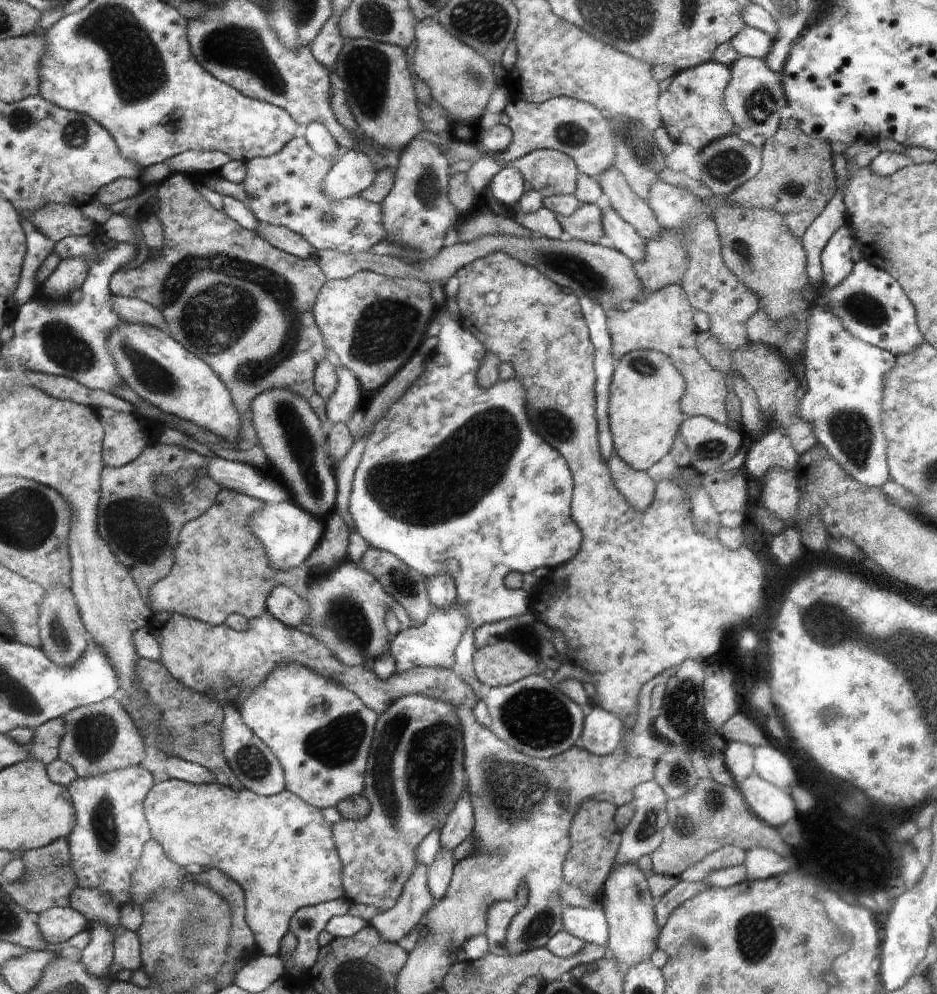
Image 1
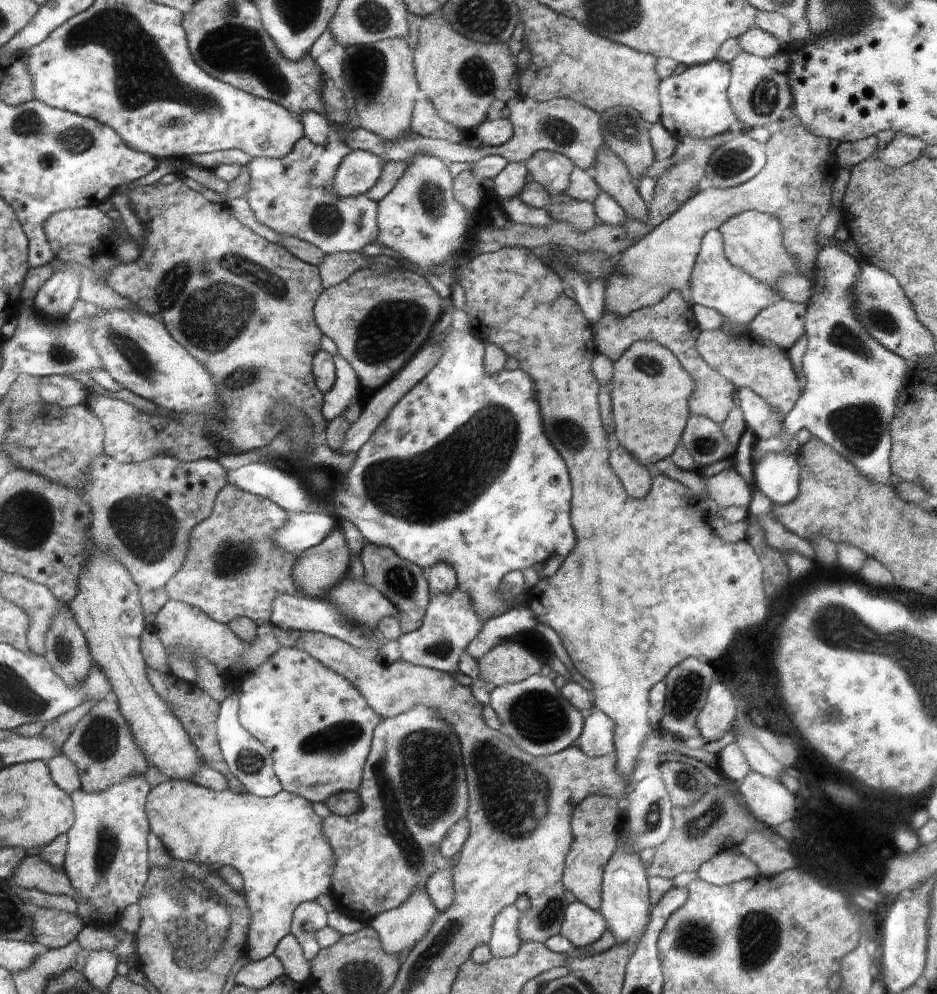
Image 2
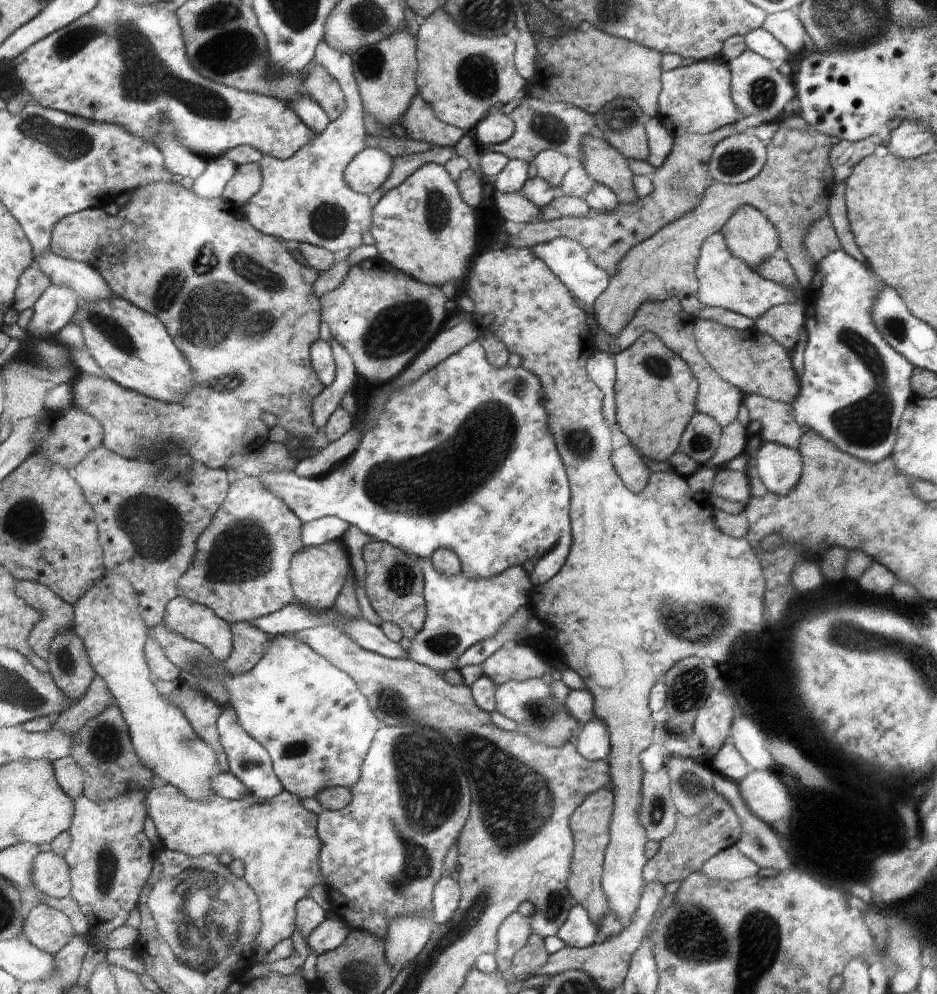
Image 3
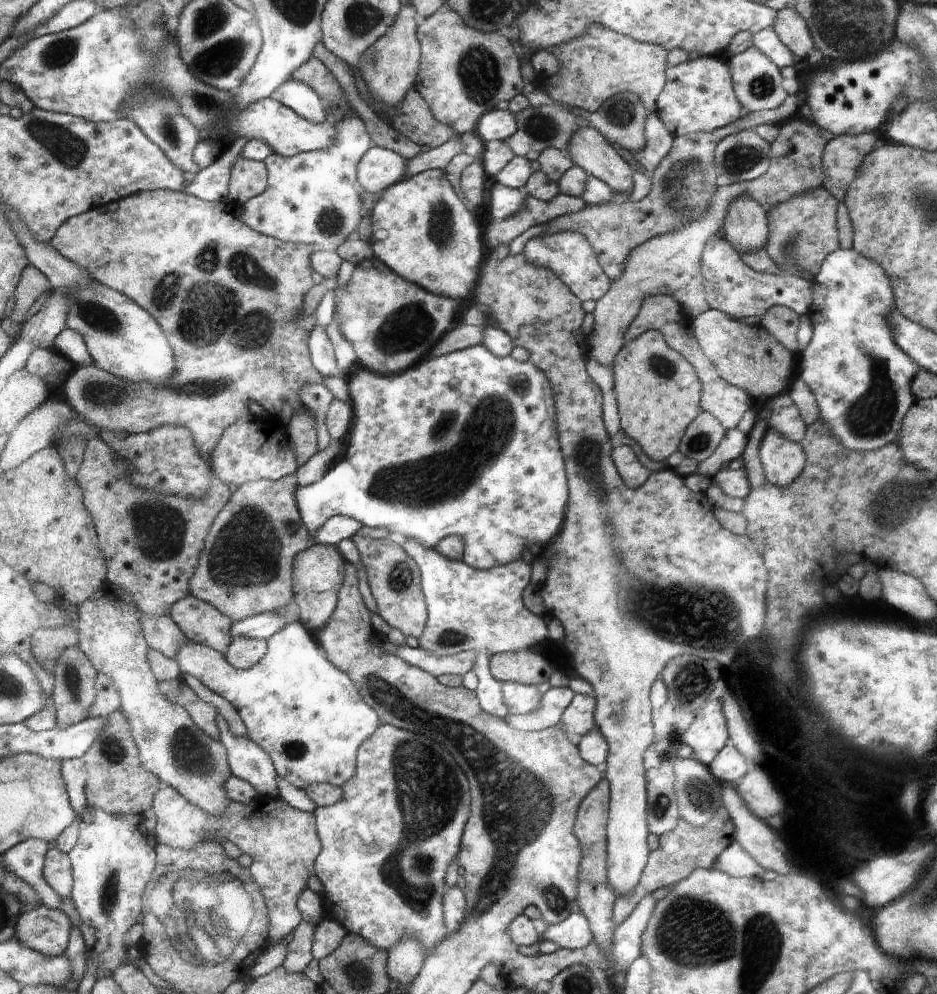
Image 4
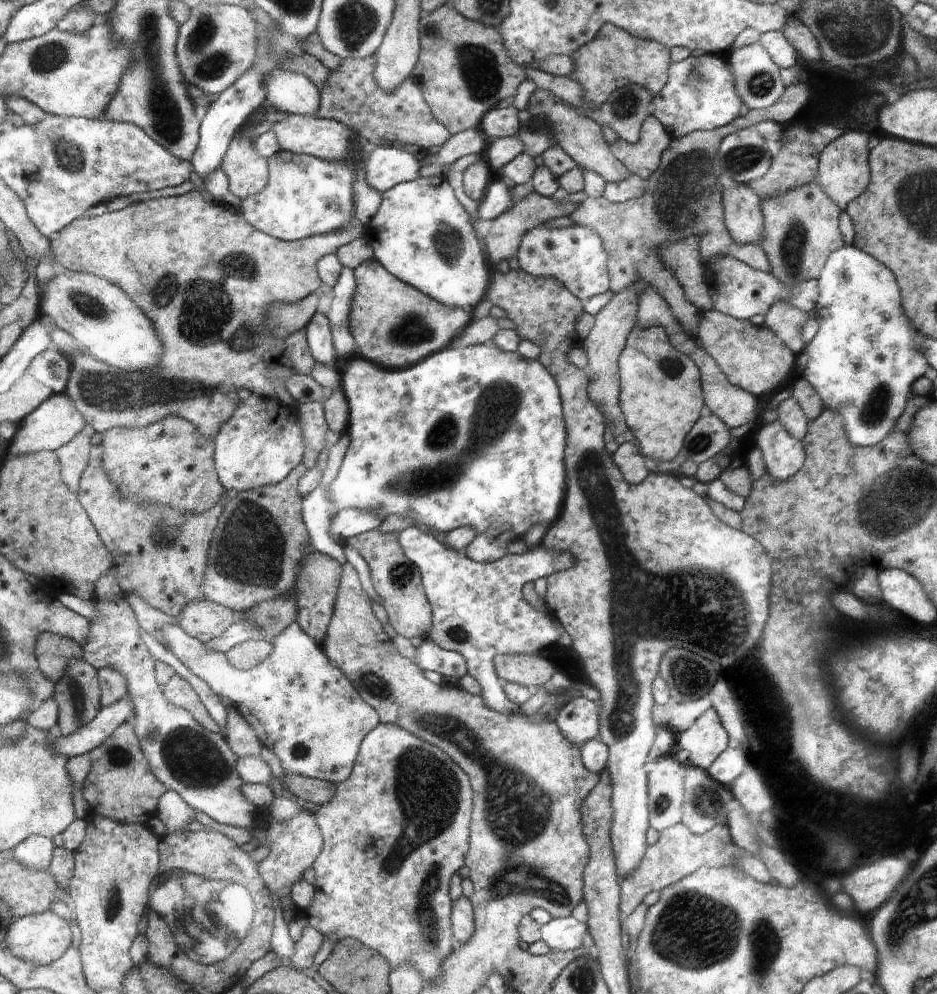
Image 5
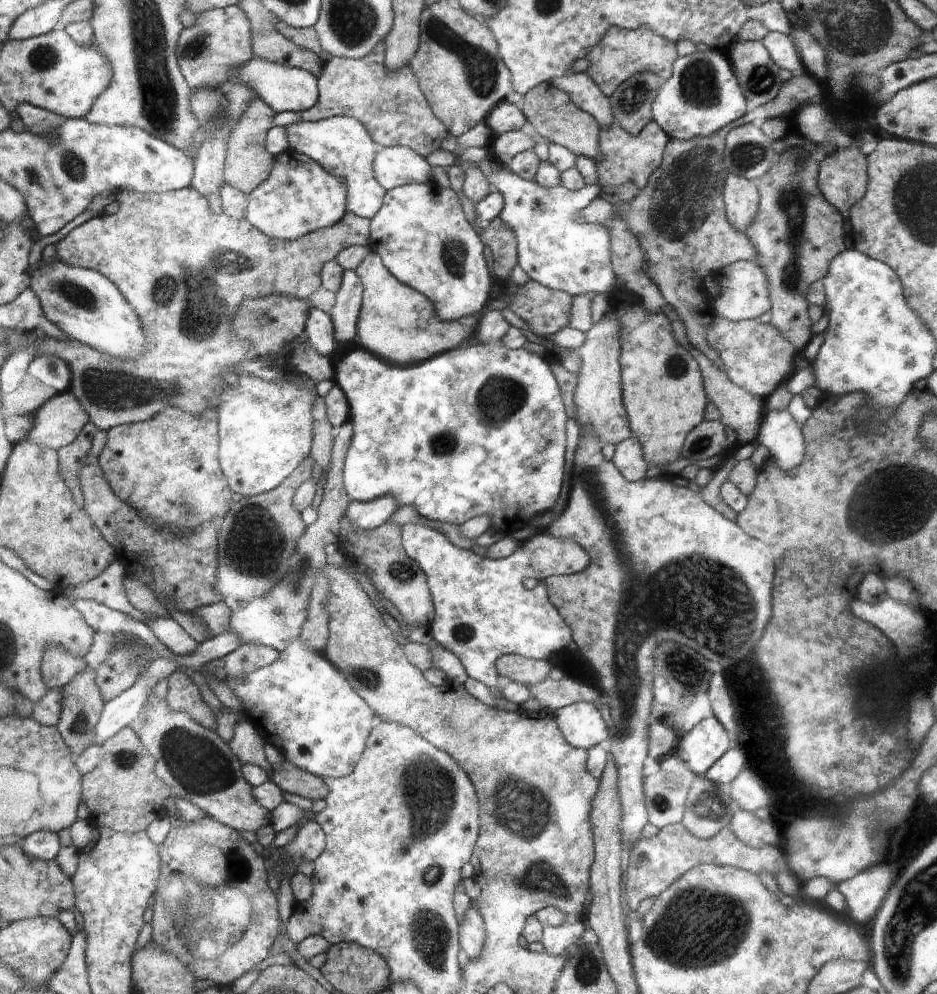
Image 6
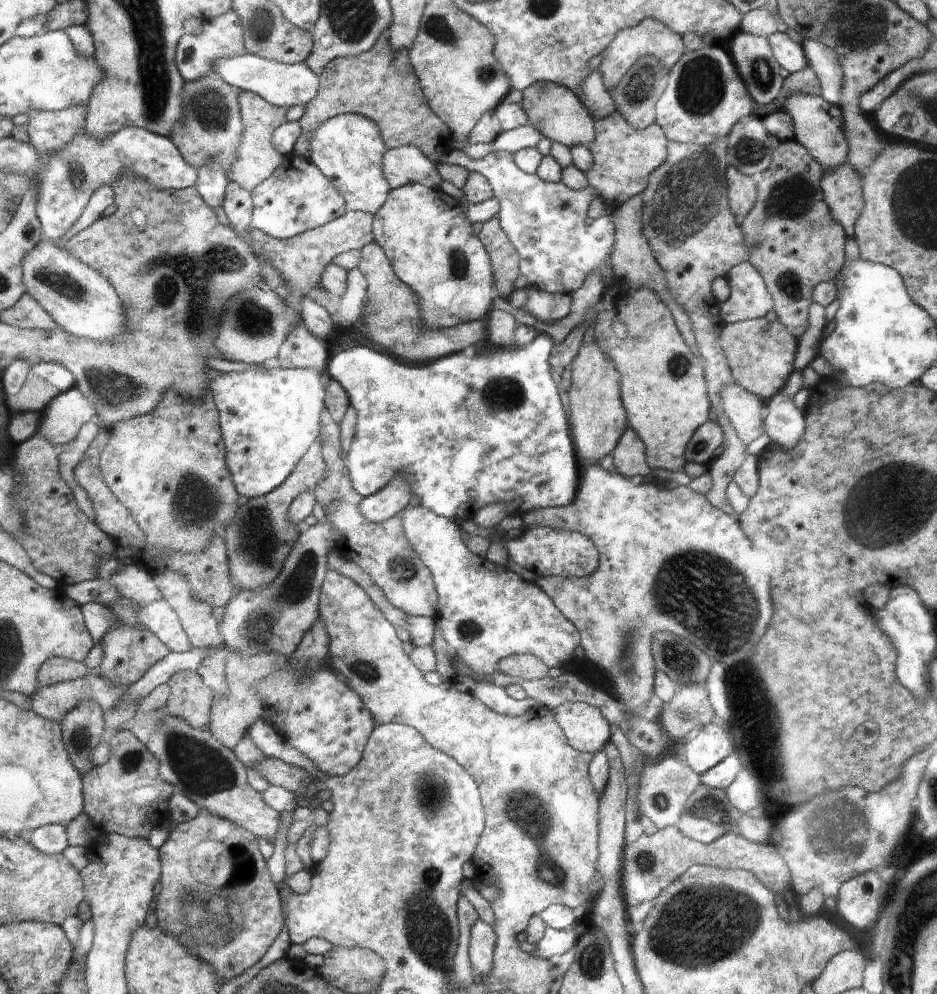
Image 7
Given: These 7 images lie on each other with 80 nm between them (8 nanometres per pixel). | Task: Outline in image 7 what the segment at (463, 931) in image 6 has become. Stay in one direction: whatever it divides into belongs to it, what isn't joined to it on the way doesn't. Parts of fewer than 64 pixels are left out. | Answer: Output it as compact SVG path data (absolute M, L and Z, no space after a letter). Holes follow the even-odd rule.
M478 918L476 924L472 926L470 932L473 934L473 948L469 958L474 977L486 976L492 972L494 968L494 960L492 960L492 952L496 946L496 934L490 924L486 924Z

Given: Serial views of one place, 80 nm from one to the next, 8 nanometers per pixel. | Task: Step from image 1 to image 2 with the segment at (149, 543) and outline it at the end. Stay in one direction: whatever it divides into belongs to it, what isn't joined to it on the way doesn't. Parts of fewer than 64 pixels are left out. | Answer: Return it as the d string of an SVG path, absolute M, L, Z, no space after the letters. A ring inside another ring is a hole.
M102 454L92 464L87 488L89 489L88 496L90 496L88 505L94 512L92 516L93 540L99 549L112 555L120 564L129 569L140 589L145 622L149 627L156 620L156 614L160 608L170 599L166 584L186 564L191 533L198 524L202 524L213 514L218 495L226 485L227 472L218 461L212 459L183 461L171 456L163 456L139 463L121 463Z

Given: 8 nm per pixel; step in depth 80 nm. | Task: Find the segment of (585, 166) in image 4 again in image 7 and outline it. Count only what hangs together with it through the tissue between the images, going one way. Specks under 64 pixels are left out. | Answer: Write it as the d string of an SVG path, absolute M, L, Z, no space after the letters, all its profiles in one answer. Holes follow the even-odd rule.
M538 82L524 91L523 94L524 98L520 106L527 115L529 124L534 126L542 137L558 142L570 149L578 144L590 148L590 142L596 136L594 134L595 118L588 114L588 110L568 88L564 88L560 84Z

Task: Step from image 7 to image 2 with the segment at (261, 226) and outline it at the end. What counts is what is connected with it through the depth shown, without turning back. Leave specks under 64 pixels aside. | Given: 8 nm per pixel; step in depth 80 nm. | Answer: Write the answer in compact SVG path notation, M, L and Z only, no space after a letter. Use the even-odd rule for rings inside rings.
M328 30L320 36L316 43L313 44L312 50L309 52L312 60L316 61L316 65L320 68L325 77L330 77L337 82L338 86L345 93L348 102L347 117L343 123L334 123L333 127L329 126L327 139L325 143L317 145L308 137L304 136L294 146L292 150L281 159L271 159L266 157L254 157L247 167L251 176L250 188L245 194L245 198L254 212L254 218L258 224L268 226L279 235L288 235L296 237L303 241L309 242L322 250L323 253L360 253L370 240L377 237L377 202L370 200L366 195L358 196L342 196L333 191L333 178L337 167L340 166L345 156L350 154L351 148L347 143L347 137L352 131L361 130L357 112L352 105L351 90L348 81L343 76L343 62L346 56L345 47L338 44L332 33Z

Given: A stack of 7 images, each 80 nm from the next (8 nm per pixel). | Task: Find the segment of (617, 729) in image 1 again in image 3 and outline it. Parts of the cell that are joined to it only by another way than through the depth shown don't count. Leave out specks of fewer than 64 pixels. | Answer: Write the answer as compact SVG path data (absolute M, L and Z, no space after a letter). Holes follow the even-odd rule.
M594 717L582 727L578 736L577 751L589 761L607 761L610 741L604 723Z

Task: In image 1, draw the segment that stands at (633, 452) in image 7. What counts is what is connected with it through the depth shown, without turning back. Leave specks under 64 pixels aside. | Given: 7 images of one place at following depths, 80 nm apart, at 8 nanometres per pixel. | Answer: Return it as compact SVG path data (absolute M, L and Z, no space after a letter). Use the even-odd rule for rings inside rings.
M615 450L607 460L609 471L612 473L613 483L625 496L628 504L639 511L650 508L655 498L656 482L646 471L639 471L626 464Z

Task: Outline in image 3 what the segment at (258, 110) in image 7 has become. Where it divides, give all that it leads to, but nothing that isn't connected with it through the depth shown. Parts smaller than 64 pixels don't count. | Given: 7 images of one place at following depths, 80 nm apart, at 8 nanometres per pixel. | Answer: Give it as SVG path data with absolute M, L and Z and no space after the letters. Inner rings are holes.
M258 163L238 165L233 177L226 183L221 198L243 206L261 189L262 183L263 172Z

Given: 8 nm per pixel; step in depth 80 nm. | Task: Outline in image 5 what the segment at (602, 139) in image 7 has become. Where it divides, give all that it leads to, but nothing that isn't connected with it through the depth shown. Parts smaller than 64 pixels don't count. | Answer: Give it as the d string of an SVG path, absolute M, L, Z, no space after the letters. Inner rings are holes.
M653 114L641 127L640 139L636 143L620 139L608 144L610 152L628 169L646 182L661 164L661 155L670 144L668 129Z

